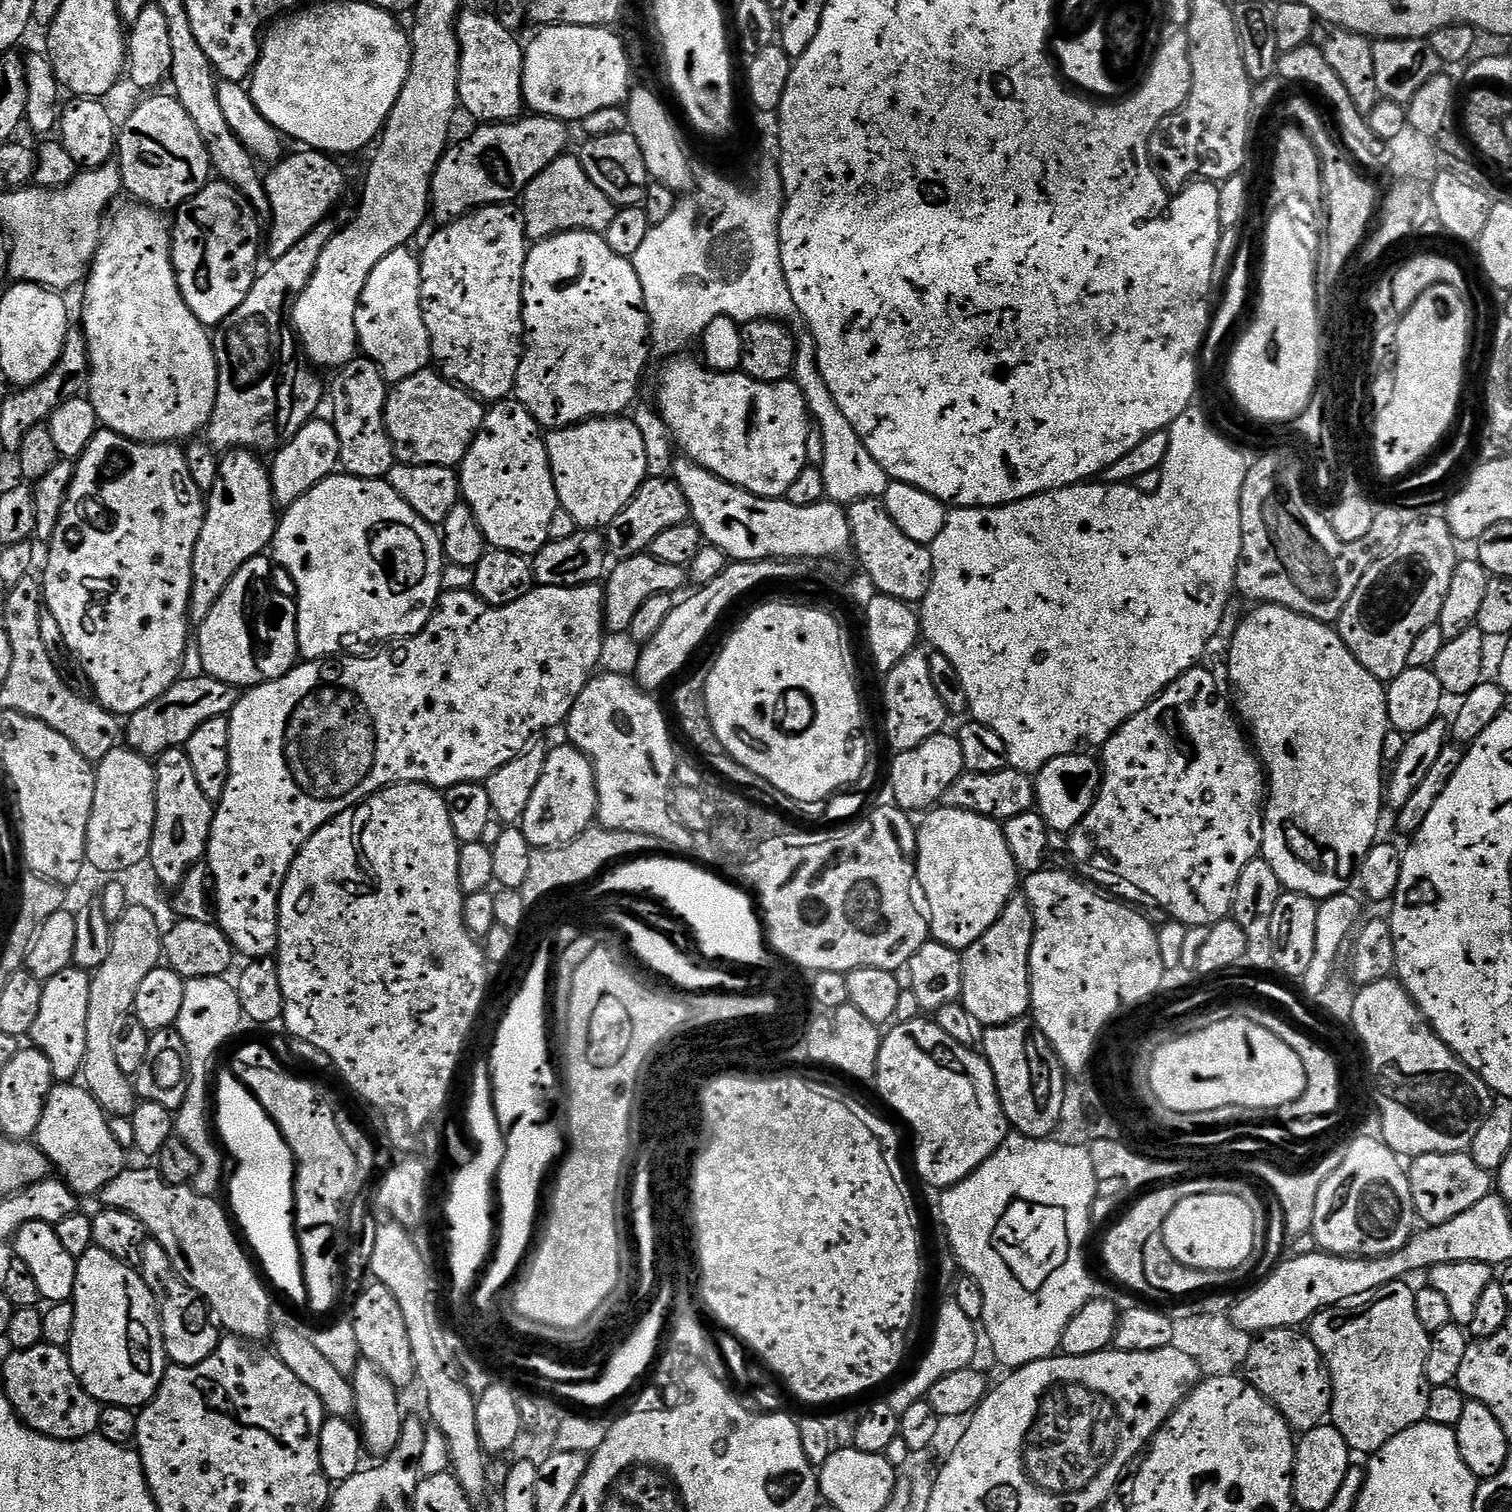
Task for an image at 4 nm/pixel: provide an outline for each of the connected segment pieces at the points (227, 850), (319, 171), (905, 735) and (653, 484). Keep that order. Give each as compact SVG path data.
M599 583L583 584L582 586L574 586L573 588L559 588L558 586L546 586L545 588L541 588L536 586L533 587L531 592L528 592L522 598L518 598L518 602L510 602L510 606L495 608L484 600L481 600L480 597L471 590L467 592L444 592L440 597L440 601L436 604L436 611L432 613L432 617L426 622L426 626L421 632L403 637L399 642L388 646L393 646L393 648L388 648L385 652L378 653L377 656L348 654L343 658L321 658L319 660L300 662L282 678L271 680L265 684L258 684L254 688L247 689L247 691L241 695L239 702L232 707L232 711L228 716L228 725L230 726L230 746L228 747L228 753L230 754L230 774L226 782L226 790L222 794L222 798L215 805L212 813L212 829L210 830L208 851L206 853L206 871L210 877L211 887L214 889L214 920L215 923L220 925L221 930L232 944L233 949L235 949L239 955L241 952L244 958L268 958L275 953L276 943L278 942L278 926L280 925L280 891L284 885L286 874L290 870L294 858L300 853L302 845L304 845L318 829L329 824L335 816L340 816L343 812L355 808L356 805L361 804L364 800L367 800L368 797L380 791L380 789L388 788L391 784L427 784L429 788L446 790L450 786L458 786L462 782L474 782L475 784L487 782L490 778L490 774L494 774L494 770L506 766L506 762L510 762L514 757L520 755L529 744L533 743L533 741L539 737L536 735L538 735L543 728L552 728L555 724L558 724L558 726L563 725L571 712L571 708L574 706L575 700L583 688L587 686L590 677L598 668L599 655L602 654L603 640L606 635L604 594L605 589L601 587Z
M300 150L304 152L296 152L285 155L283 158L275 161L271 165L272 168L266 172L264 176L265 190L271 200L270 220L272 225L266 228L266 252L268 248L269 261L282 258L282 254L286 254L286 250L294 250L294 246L298 246L298 242L302 242L302 238L306 238L306 234L310 234L310 230L314 230L314 226L318 226L322 221L329 219L333 215L332 207L339 202L344 196L344 172L335 164L331 155L315 150Z
M914 650L898 662L883 677L884 680L884 732L888 735L888 744L893 753L914 750L926 738L936 736L945 731L944 723L950 720L946 706L942 706L942 698L934 691L934 682L930 678L930 666L927 655Z
M654 476L645 480L636 491L631 502L623 508L610 522L606 529L609 557L616 560L634 558L647 553L652 547L654 538L662 534L662 530L670 530L670 526L678 526L689 519L688 503L675 480L662 476Z

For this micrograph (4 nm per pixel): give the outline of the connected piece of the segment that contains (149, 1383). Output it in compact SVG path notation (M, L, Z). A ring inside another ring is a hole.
M94 1246L90 1250L86 1250L86 1254L79 1256L76 1261L76 1288L72 1291L70 1303L74 1306L74 1334L70 1338L66 1351L70 1358L70 1366L74 1370L78 1382L82 1382L85 1390L104 1406L113 1404L114 1406L139 1410L151 1402L164 1377L166 1353L164 1351L164 1335L160 1329L160 1311L156 1308L154 1294L146 1286L146 1282L141 1278L139 1271L118 1262L118 1258L114 1258L110 1254L106 1254L106 1250Z

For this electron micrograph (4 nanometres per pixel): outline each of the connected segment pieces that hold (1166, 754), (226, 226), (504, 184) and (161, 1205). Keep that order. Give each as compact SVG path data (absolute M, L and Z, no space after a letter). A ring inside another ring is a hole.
M1204 666L1194 667L1186 674L1182 674L1152 703L1147 704L1138 714L1134 714L1134 718L1126 721L1103 744L1102 752L1104 752L1102 775L1100 788L1096 791L1096 800L1090 806L1086 818L1082 818L1082 822L1078 822L1078 826L1072 829L1067 837L1069 840L1066 848L1071 859L1073 861L1076 859L1080 864L1092 863L1094 867L1101 868L1104 872L1113 872L1118 879L1125 880L1130 887L1137 888L1144 896L1149 896L1148 900L1153 905L1164 908L1171 919L1177 920L1180 924L1186 924L1189 928L1208 928L1220 920L1229 919L1232 914L1238 874L1242 874L1242 866L1246 866L1246 862L1257 859L1261 855L1264 847L1262 801L1266 796L1266 773L1234 715L1234 708L1229 697L1227 700L1220 693L1220 684L1216 681L1215 674L1207 672Z
M219 178L213 179L198 194L194 194L194 198L175 209L174 216L176 225L173 223L170 228L172 268L176 271L182 298L205 326L219 326L226 317L234 314L234 310L238 310L238 306L242 306L242 302L246 302L246 294L250 294L250 286L256 280L256 251L262 248L262 224L260 228L256 210L244 193Z
M529 115L529 120L517 118L507 124L484 124L469 140L461 144L453 143L438 162L436 173L432 176L432 199L430 201L430 216L437 225L452 223L457 216L473 211L486 204L506 204L515 201L523 193L527 184L550 162L565 155L568 144L569 125L563 120L555 120L553 116Z
M128 1166L98 1193L98 1200L103 1207L134 1214L134 1218L142 1222L149 1237L170 1254L177 1274L207 1302L225 1333L248 1342L260 1342L273 1331L269 1289L260 1285L261 1277L219 1199L198 1194L195 1187L187 1184L167 1184L155 1167Z

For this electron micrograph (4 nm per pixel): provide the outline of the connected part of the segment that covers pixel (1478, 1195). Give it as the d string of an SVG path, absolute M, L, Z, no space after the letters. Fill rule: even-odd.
M1439 1152L1411 1157L1406 1168L1410 1182L1410 1194L1416 1207L1416 1215L1425 1225L1445 1224L1458 1214L1466 1214L1470 1206L1493 1195L1493 1173L1482 1170L1468 1152Z

